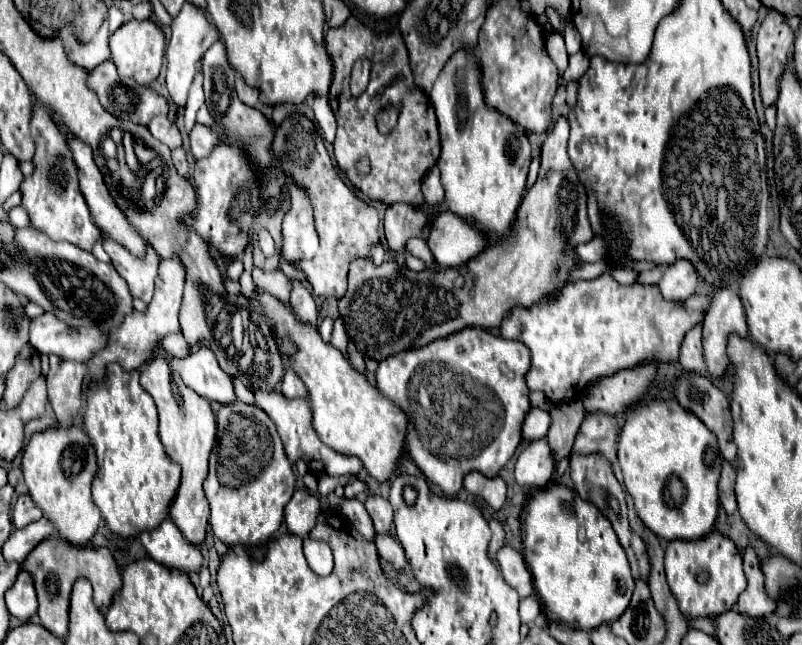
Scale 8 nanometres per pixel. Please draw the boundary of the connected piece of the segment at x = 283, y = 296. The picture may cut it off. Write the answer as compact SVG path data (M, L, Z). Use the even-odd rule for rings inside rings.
M254 266L252 277L256 290L268 292L268 294L272 294L272 296L280 298L282 302L288 302L292 286L290 286L290 278L288 278L286 274L282 274L280 270L274 270L274 272L266 274L266 272L256 270L256 266Z

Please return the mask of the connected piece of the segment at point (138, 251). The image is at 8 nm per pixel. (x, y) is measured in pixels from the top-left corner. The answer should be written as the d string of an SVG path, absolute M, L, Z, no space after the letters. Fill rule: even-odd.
M54 116L54 122L60 126L60 130L66 134L66 138L68 138L68 142L70 142L70 148L72 148L72 154L74 154L74 160L76 160L76 166L78 166L78 170L80 170L80 190L84 192L84 198L86 198L86 202L88 202L88 208L90 208L90 212L92 212L94 222L100 226L100 230L102 230L106 236L116 238L116 242L120 242L128 252L136 254L136 258L144 258L144 254L146 254L146 240L140 236L140 232L138 232L134 226L130 226L126 214L116 206L114 198L110 196L110 192L108 192L108 188L106 188L106 184L104 184L104 178L102 178L98 166L94 164L92 150L90 150L86 144L78 142L72 134L68 134L68 132L64 130L64 126L58 122L56 116Z

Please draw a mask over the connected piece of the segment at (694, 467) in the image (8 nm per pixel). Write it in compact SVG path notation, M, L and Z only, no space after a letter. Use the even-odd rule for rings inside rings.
M662 400L660 402L640 402L636 404L628 414L626 414L626 422L620 430L620 438L618 438L618 466L622 470L622 482L624 482L624 488L626 492L632 496L634 500L634 508L640 516L640 520L658 536L658 538L664 538L664 540L676 540L676 538L682 538L682 540L698 540L698 538L704 538L704 534L708 534L712 528L714 528L714 522L716 522L716 514L718 514L718 478L720 478L720 464L722 464L722 458L720 458L720 452L718 452L718 442L716 442L716 436L704 426L704 422L700 422L700 418L696 418L696 414L684 410L684 414L680 412L672 412L670 408L666 408L668 402Z

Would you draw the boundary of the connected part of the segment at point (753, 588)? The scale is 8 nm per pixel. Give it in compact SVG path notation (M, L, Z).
M748 546L744 550L744 572L748 578L748 588L738 598L738 610L748 616L766 616L774 610L772 602L768 602L768 596L764 592L764 576L760 570L760 560L756 552Z

